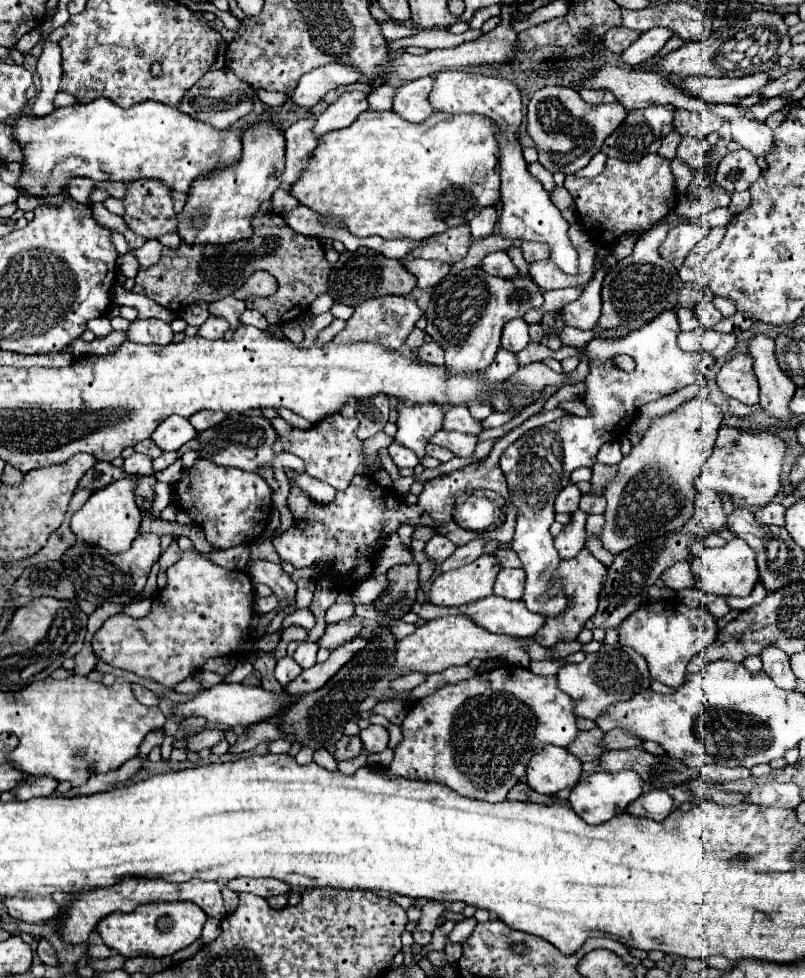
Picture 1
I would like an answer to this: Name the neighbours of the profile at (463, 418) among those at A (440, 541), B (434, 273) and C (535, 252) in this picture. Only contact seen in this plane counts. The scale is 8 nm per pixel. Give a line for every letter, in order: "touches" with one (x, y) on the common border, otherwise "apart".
A: apart
B: apart
C: apart

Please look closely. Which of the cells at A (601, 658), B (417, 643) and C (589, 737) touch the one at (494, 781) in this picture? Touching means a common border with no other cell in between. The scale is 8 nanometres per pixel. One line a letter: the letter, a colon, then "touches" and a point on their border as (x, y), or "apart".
A: touches (566, 695)
B: touches (517, 666)
C: touches (574, 739)

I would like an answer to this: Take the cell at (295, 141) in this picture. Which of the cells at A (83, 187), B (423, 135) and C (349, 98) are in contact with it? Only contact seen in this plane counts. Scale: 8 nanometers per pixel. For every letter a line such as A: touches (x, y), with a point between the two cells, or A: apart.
A: apart
B: touches (303, 165)
C: touches (313, 127)

